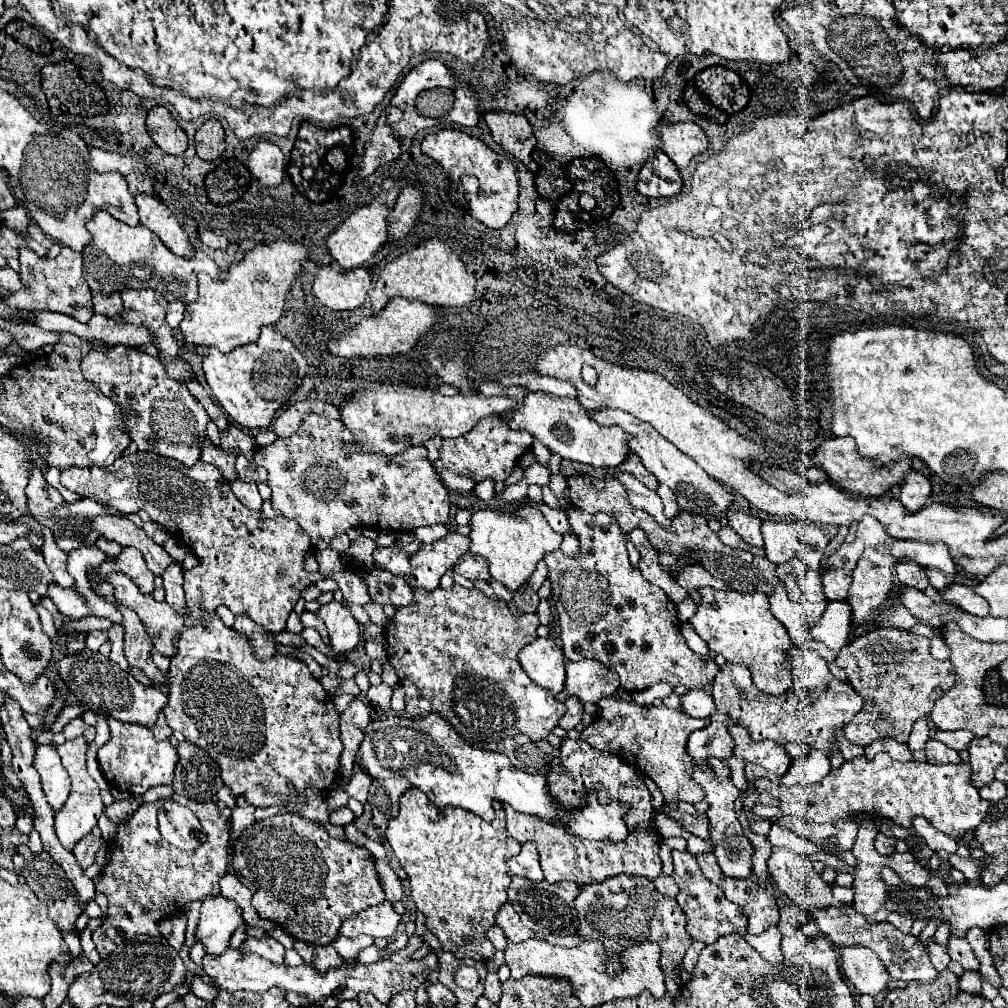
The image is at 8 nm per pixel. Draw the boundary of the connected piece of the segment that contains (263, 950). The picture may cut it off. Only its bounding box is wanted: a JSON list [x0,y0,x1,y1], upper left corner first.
[241,937,285,963]

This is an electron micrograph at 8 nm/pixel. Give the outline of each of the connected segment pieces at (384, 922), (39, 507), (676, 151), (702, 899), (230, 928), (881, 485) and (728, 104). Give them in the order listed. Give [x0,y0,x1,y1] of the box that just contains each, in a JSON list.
[[339,901,401,939],[27,467,69,533],[661,123,709,169],[671,849,747,943],[195,895,243,955],[813,437,911,497],[695,67,749,115]]

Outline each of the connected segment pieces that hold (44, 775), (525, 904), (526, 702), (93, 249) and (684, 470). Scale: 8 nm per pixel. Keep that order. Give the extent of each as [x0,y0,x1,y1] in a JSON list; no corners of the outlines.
[[35,745,71,813],[509,875,579,935],[385,583,565,743],[83,211,221,303],[591,409,733,517]]

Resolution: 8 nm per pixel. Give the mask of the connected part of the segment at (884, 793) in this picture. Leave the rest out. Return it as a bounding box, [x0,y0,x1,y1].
[755,755,989,837]

